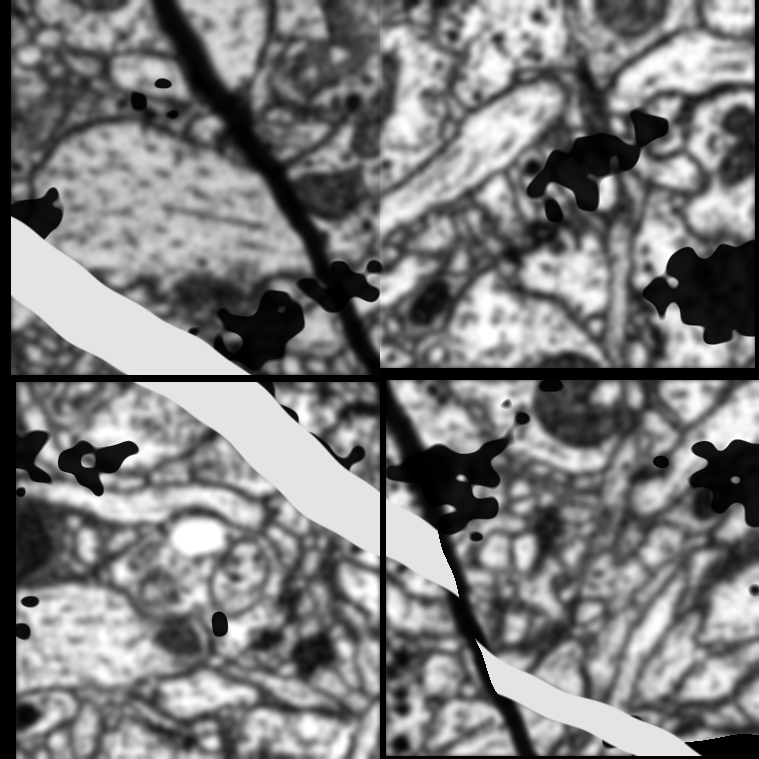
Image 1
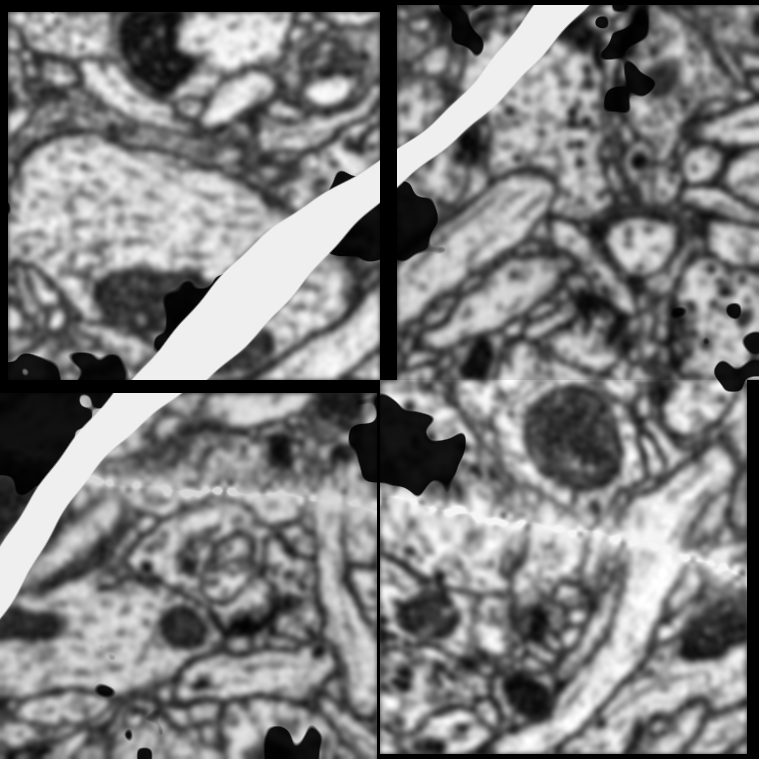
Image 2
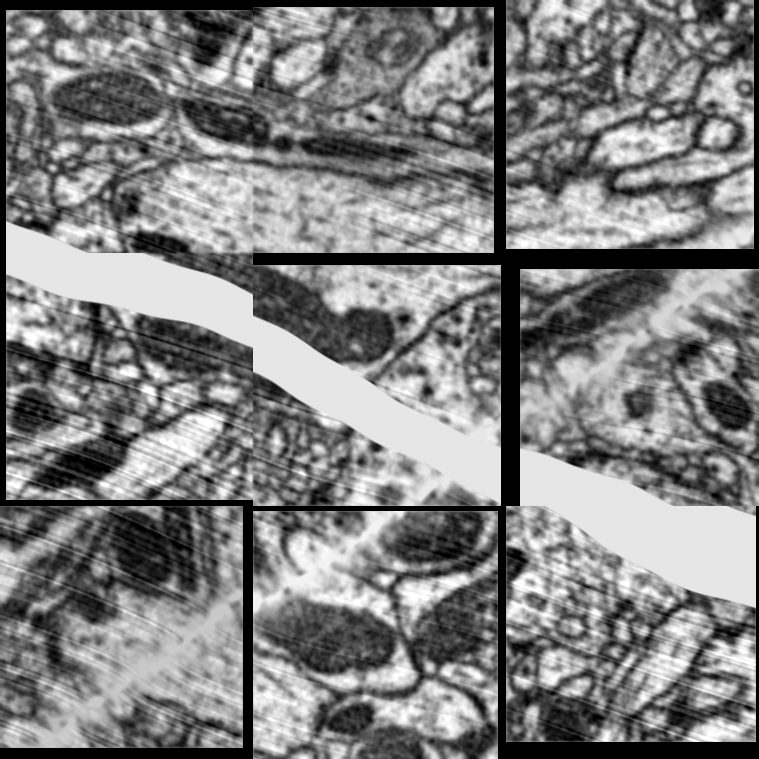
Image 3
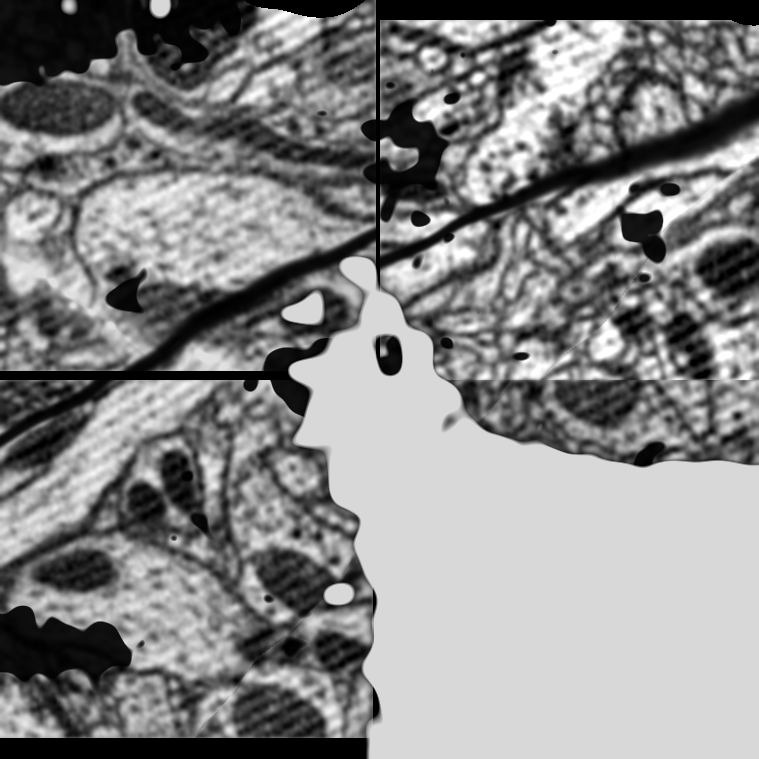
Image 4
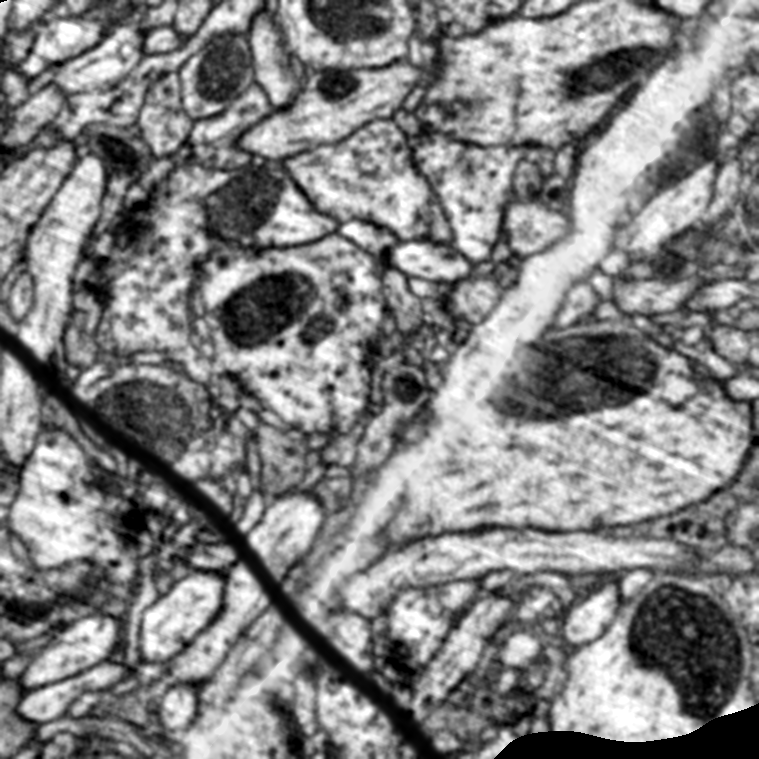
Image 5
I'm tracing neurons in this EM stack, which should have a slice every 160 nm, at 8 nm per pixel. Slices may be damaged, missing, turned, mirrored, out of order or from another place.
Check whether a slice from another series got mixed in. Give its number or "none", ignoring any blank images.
none

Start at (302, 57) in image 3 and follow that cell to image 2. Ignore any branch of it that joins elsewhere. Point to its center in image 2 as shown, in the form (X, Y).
(247, 90)

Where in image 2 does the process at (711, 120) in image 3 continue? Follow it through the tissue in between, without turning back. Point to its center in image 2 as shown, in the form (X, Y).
(701, 165)

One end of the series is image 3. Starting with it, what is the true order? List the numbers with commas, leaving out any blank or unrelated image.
3, 4, 5, 2, 1

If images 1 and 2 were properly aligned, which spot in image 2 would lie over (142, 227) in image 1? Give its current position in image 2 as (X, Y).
(80, 235)

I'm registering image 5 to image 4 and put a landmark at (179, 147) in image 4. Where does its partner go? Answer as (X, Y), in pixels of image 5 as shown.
(642, 539)

